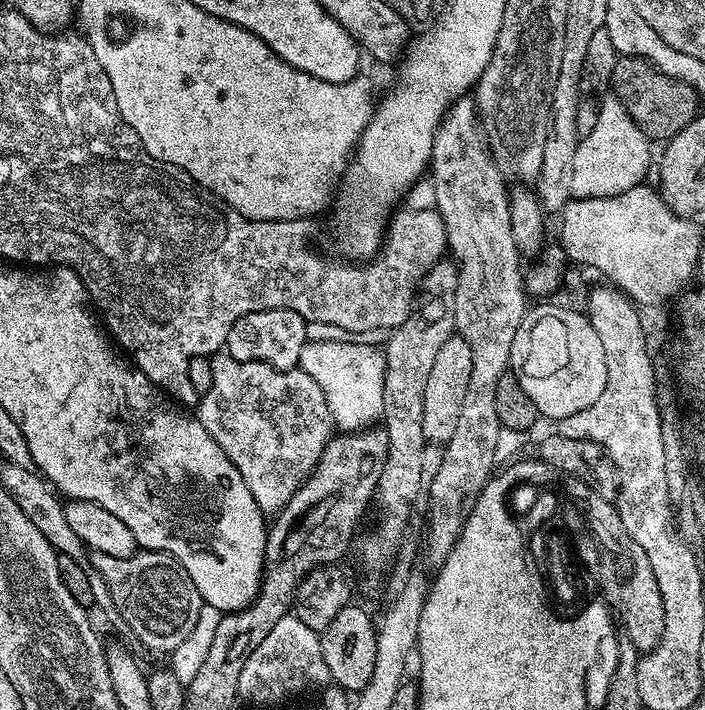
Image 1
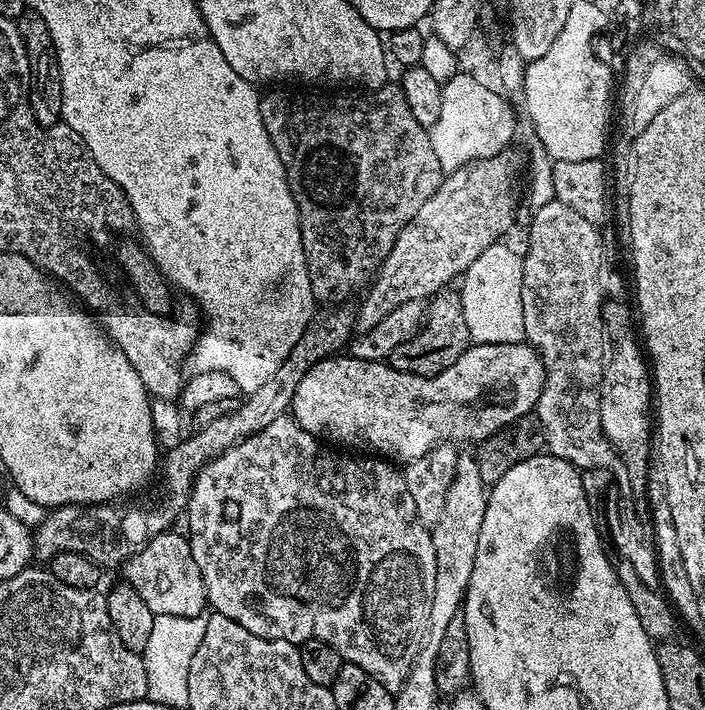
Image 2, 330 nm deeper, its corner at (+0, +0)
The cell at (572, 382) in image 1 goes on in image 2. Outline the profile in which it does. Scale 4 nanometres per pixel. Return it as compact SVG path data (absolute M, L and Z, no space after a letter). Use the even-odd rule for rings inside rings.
M527 342L518 344L472 344L462 354L462 358L458 358L458 362L454 362L454 366L450 366L433 376L419 376L402 370L394 370L389 364L379 360L359 360L351 354L337 354L327 356L325 360L318 362L310 370L306 370L302 382L298 382L298 390L294 390L290 415L293 420L298 422L298 426L302 426L302 430L306 430L321 441L337 440L338 443L349 444L352 448L358 447L359 444L365 444L366 447L373 448L376 451L373 453L377 457L387 458L392 462L407 462L422 458L422 454L426 454L431 448L439 444L461 442L460 440L479 442L494 435L498 430L502 430L510 422L529 415L535 409L538 398L544 389L544 374L544 361L541 360L535 348Z

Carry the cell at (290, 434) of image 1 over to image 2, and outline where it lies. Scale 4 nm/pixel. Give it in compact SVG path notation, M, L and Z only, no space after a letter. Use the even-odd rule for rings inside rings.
M285 414L274 418L274 422L266 426L266 430L258 430L258 434L230 446L230 450L205 464L196 476L186 511L188 545L194 554L194 562L198 562L208 604L215 615L230 618L238 622L238 626L246 626L250 634L258 634L267 640L285 640L297 646L308 640L326 642L334 646L334 650L338 650L341 661L360 666L362 670L366 670L366 674L378 678L378 682L382 682L390 690L396 690L410 674L414 658L418 658L418 650L424 645L428 633L436 573L432 534L417 518L414 498L410 498L410 490L406 490L406 478L395 463L384 458L355 460L352 456L339 456L336 452L327 452L320 447L324 446L317 437L302 430L302 426L298 426L291 415ZM227 508L236 508L233 520L224 520Z

